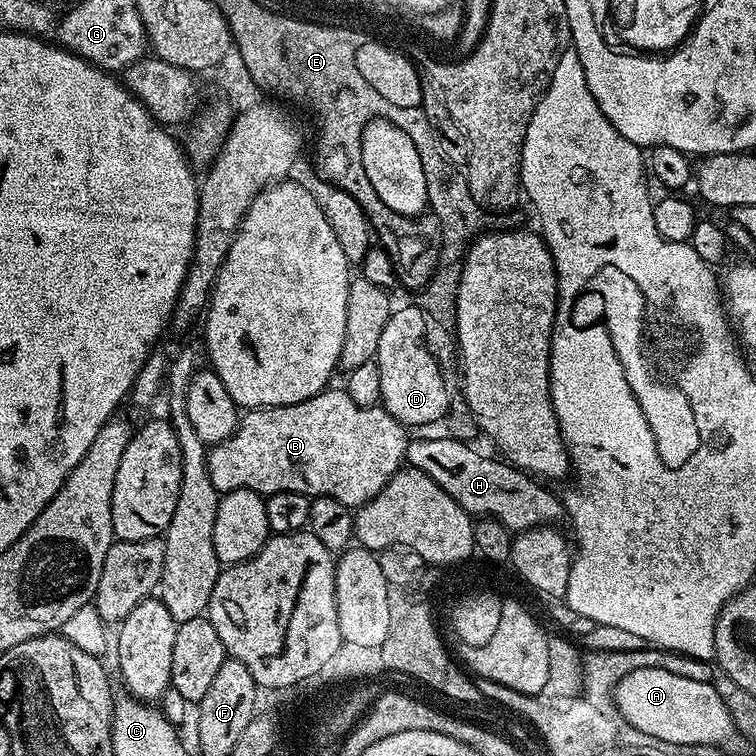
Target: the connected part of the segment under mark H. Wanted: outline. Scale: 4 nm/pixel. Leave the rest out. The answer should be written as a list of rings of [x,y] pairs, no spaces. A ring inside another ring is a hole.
[[[447,434],[428,436],[425,440],[412,438],[404,458],[407,467],[422,470],[422,474],[434,478],[434,482],[438,482],[438,486],[442,486],[442,490],[446,490],[446,494],[450,494],[469,516],[496,520],[513,534],[525,532],[527,528],[552,526],[560,522],[556,520],[565,519],[561,497],[543,488],[548,486],[539,479],[521,472],[503,459],[487,460],[472,448],[471,443],[452,440]]]

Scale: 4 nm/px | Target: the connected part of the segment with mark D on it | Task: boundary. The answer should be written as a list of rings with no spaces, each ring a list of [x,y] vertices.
[[[397,307],[386,322],[386,330],[382,330],[376,351],[375,362],[382,377],[380,404],[399,424],[412,430],[435,420],[443,421],[449,407],[450,390],[444,385],[446,376],[425,344],[426,334],[425,316],[420,308]]]

